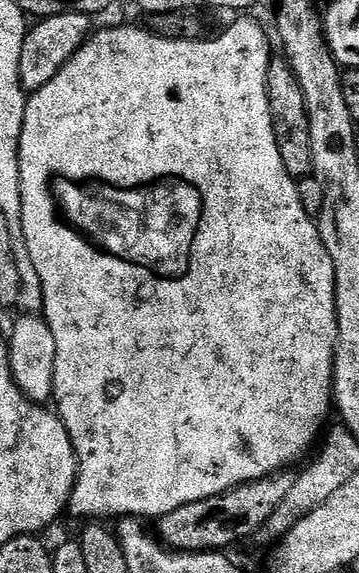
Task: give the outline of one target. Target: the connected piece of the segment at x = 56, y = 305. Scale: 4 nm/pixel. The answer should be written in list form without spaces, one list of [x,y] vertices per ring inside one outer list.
[[[105,28],[102,32],[94,31],[85,45],[61,67],[59,74],[55,74],[55,78],[51,78],[47,86],[32,93],[25,105],[25,121],[19,146],[19,174],[23,198],[20,226],[25,235],[27,250],[31,254],[31,262],[35,262],[35,270],[39,274],[45,299],[43,317],[54,332],[55,344],[58,346],[52,397],[55,403],[57,402],[55,411],[64,422],[73,448],[77,452],[79,471],[77,485],[73,487],[73,494],[69,497],[69,508],[81,516],[89,516],[85,518],[160,518],[179,510],[179,506],[218,496],[239,484],[250,484],[252,480],[261,480],[264,476],[288,469],[293,466],[289,464],[295,463],[313,443],[318,443],[323,432],[321,427],[324,426],[329,412],[331,416],[331,409],[334,407],[333,359],[337,345],[335,266],[331,262],[331,254],[327,254],[327,246],[323,246],[316,219],[312,215],[309,217],[309,212],[301,201],[301,192],[297,189],[298,181],[288,173],[283,162],[272,108],[269,105],[269,67],[265,64],[177,64],[177,60],[181,60],[181,56],[189,56],[189,52],[197,52],[197,48],[189,48],[189,40],[174,39],[169,34],[156,36],[145,28]]]

